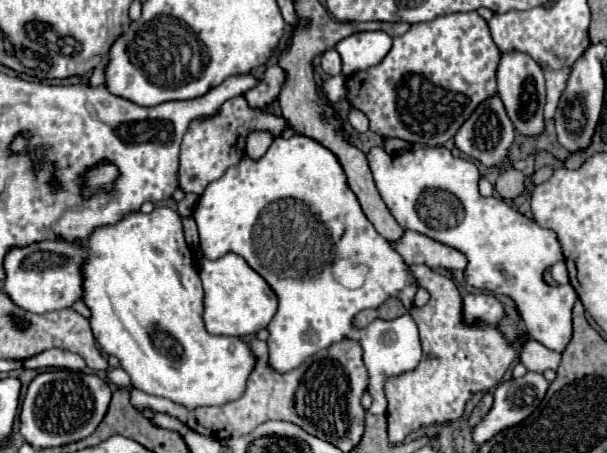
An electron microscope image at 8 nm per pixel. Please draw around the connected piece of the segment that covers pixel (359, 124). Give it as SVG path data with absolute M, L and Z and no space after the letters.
M351 108L351 112L349 112L349 124L351 124L357 132L367 132L367 130L369 130L369 120L367 120L367 116L365 116L363 112L355 110L355 108Z

